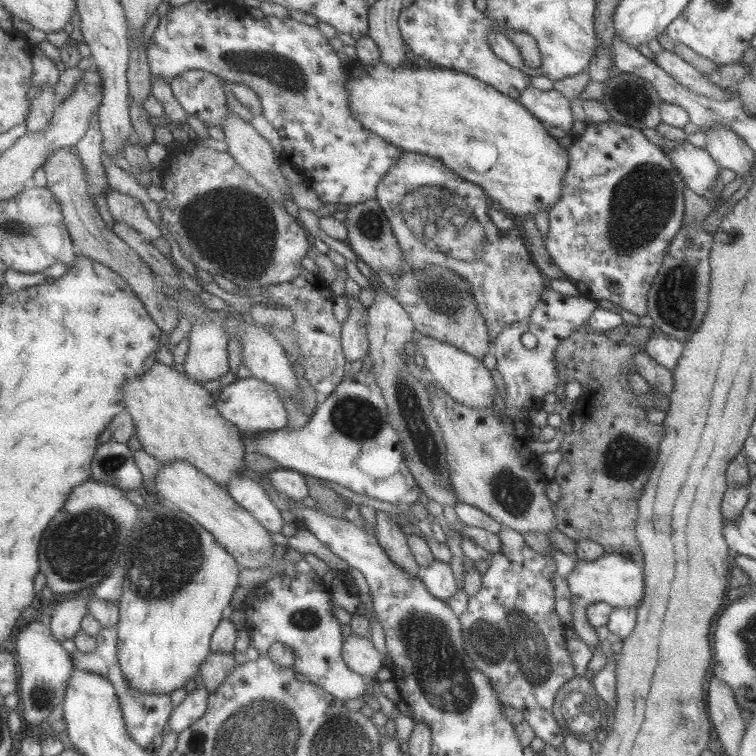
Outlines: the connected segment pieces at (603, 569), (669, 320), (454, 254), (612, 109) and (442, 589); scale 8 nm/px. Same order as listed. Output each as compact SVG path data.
M606 553L591 561L577 560L567 575L566 582L571 602L572 622L569 626L576 636L589 647L599 646L597 634L586 618L587 606L593 602L607 603L612 608L629 608L639 606L645 592L642 567L633 560L615 553Z
M701 222L682 228L667 246L667 252L646 297L647 315L653 319L653 328L683 342L695 332L707 312L709 295L709 253L713 246L711 233L701 229Z
M404 152L391 171L379 184L377 200L384 208L392 230L398 238L409 268L423 269L437 265L441 270L451 269L469 282L477 311L483 315L489 339L496 342L497 335L511 323L525 321L538 302L547 280L533 262L519 228L503 232L492 224L485 203L486 194L477 184L458 176L443 160L426 154Z
M621 72L617 75L612 74L607 80L604 80L603 97L600 102L605 106L608 118L617 122L617 124L625 124L637 130L643 128L657 128L659 120L659 106L662 100L657 95L657 90L651 85L651 81L647 81L633 73Z
M439 559L425 569L422 580L429 592L444 601L449 600L460 591L457 586L457 578L453 574L453 568L449 563Z

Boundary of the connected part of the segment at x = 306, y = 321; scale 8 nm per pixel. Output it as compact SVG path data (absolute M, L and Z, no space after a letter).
M303 269L301 275L288 283L270 285L259 298L277 306L286 307L295 314L295 332L301 344L301 358L307 380L313 384L321 398L326 398L337 390L337 386L349 374L347 356L342 344L344 324L333 314L335 292L330 283L320 273Z

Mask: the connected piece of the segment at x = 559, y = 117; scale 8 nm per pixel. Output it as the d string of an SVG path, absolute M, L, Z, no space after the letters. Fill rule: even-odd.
M530 84L517 100L524 105L529 114L533 114L545 126L557 126L572 134L570 131L574 120L571 114L571 101L561 96L557 90L541 91Z

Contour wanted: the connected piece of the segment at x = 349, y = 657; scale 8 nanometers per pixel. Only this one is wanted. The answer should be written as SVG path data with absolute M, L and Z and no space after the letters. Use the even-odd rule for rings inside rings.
M355 633L348 636L344 645L344 658L349 668L368 679L374 679L385 667L382 652L373 646L371 638L361 638Z

